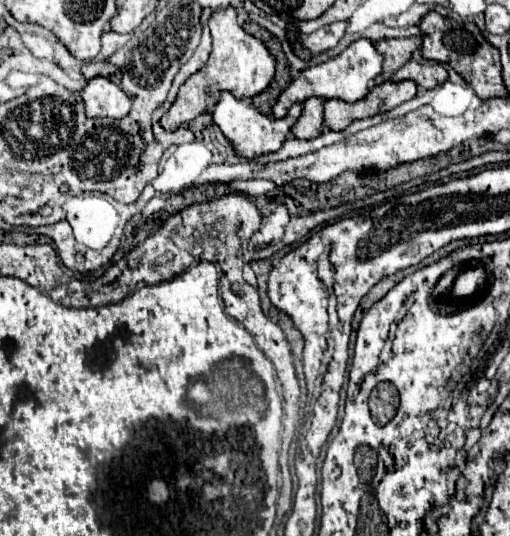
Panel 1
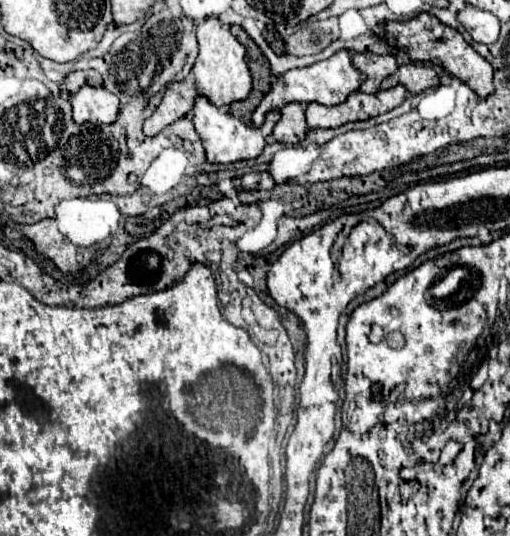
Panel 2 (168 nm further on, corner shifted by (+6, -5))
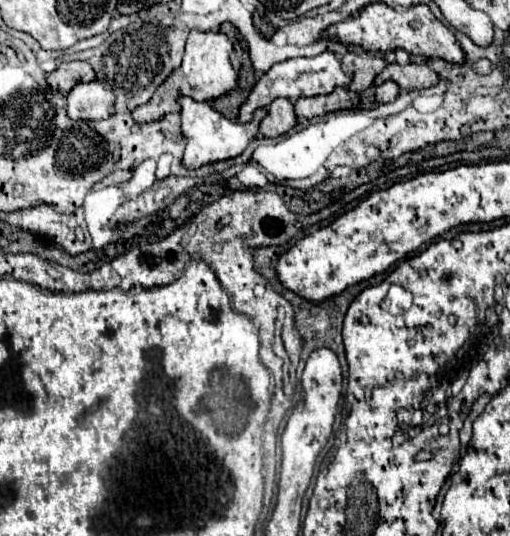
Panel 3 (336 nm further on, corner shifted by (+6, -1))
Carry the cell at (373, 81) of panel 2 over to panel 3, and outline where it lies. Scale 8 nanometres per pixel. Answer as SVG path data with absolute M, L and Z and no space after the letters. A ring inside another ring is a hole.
M348 52L342 58L342 70L346 74L352 74L352 82L350 82L350 90L354 92L364 92L376 74L380 74L384 70L386 62L382 58L376 56L358 56L354 52Z

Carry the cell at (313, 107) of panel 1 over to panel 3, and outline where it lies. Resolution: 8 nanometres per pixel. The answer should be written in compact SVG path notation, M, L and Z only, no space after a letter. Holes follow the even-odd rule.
M276 98L268 106L266 118L260 122L260 134L266 138L276 138L282 134L288 134L296 124L294 106L288 98Z

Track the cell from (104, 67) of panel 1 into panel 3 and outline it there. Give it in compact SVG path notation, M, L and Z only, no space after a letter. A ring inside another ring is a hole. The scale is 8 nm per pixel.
M62 62L54 72L46 74L50 88L68 94L78 82L92 82L94 70L88 62Z

